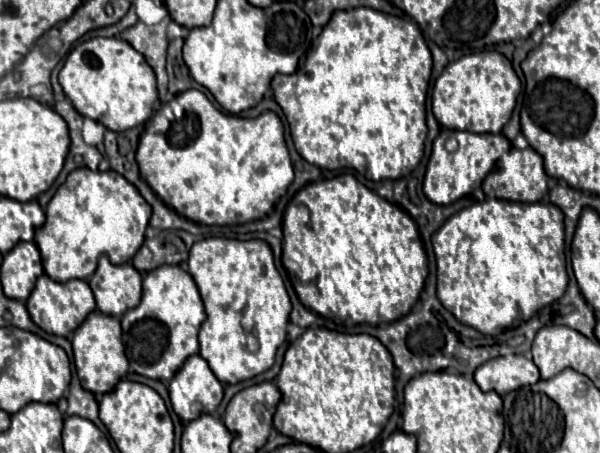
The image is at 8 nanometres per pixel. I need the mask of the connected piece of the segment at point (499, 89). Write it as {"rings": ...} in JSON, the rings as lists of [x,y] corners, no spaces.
{"rings":[[[478,52],[478,54],[468,54],[462,56],[460,60],[450,62],[442,76],[436,80],[434,84],[434,92],[432,92],[432,110],[436,120],[444,126],[444,128],[456,128],[456,130],[468,130],[468,132],[492,132],[492,134],[500,134],[502,126],[510,120],[512,110],[516,106],[516,98],[520,92],[522,84],[520,78],[516,76],[510,60],[506,56],[502,56],[500,52]]]}

